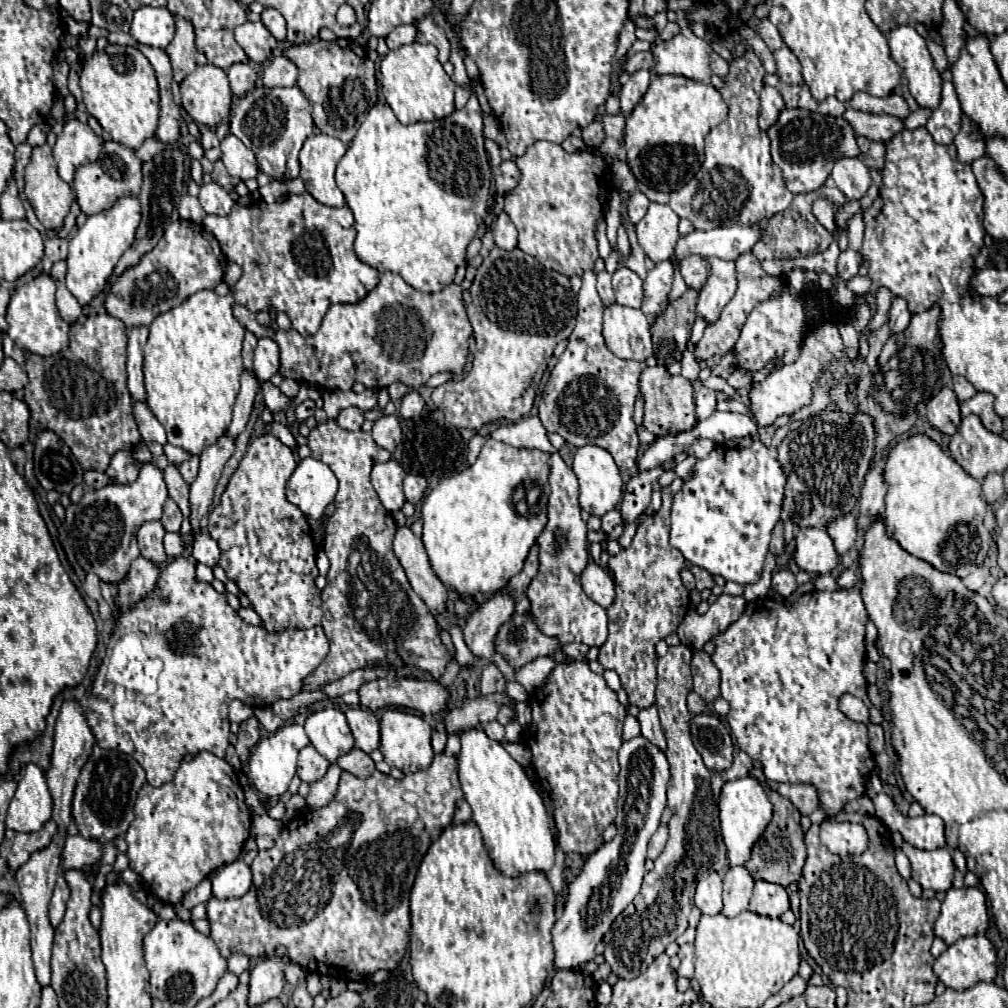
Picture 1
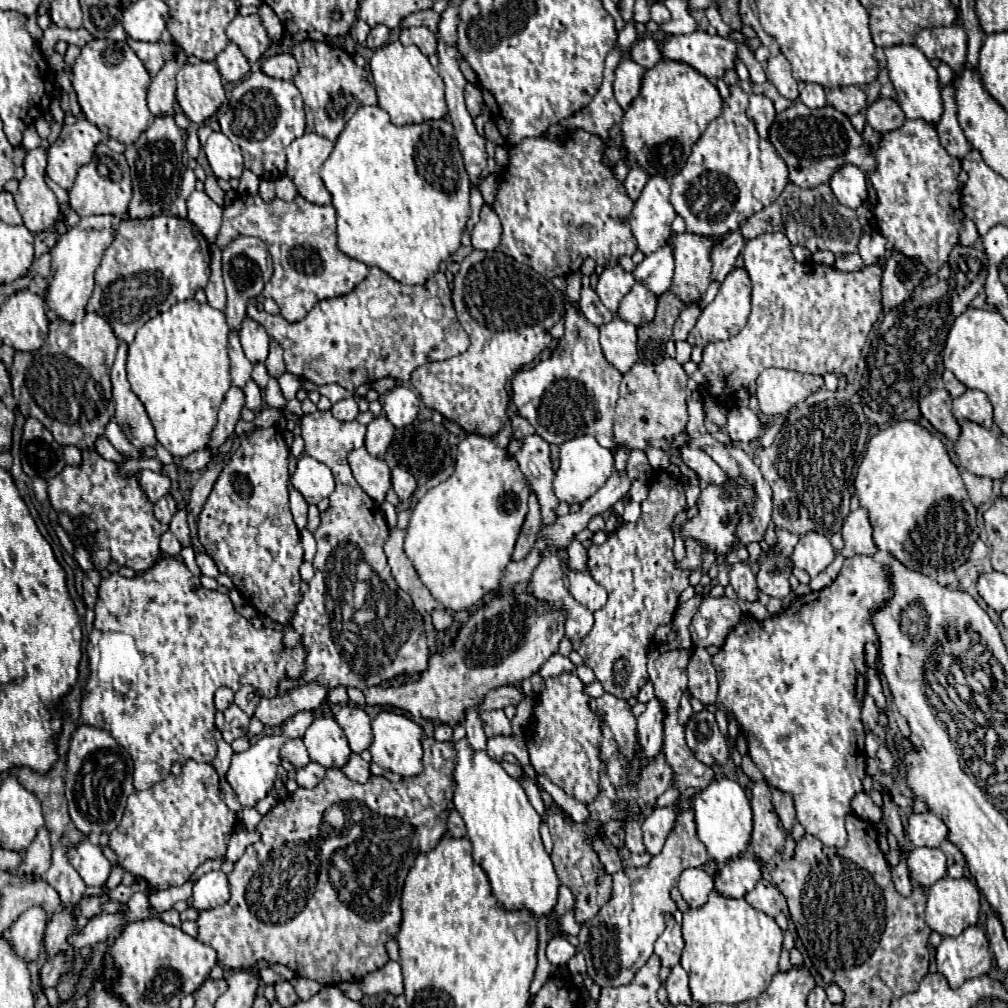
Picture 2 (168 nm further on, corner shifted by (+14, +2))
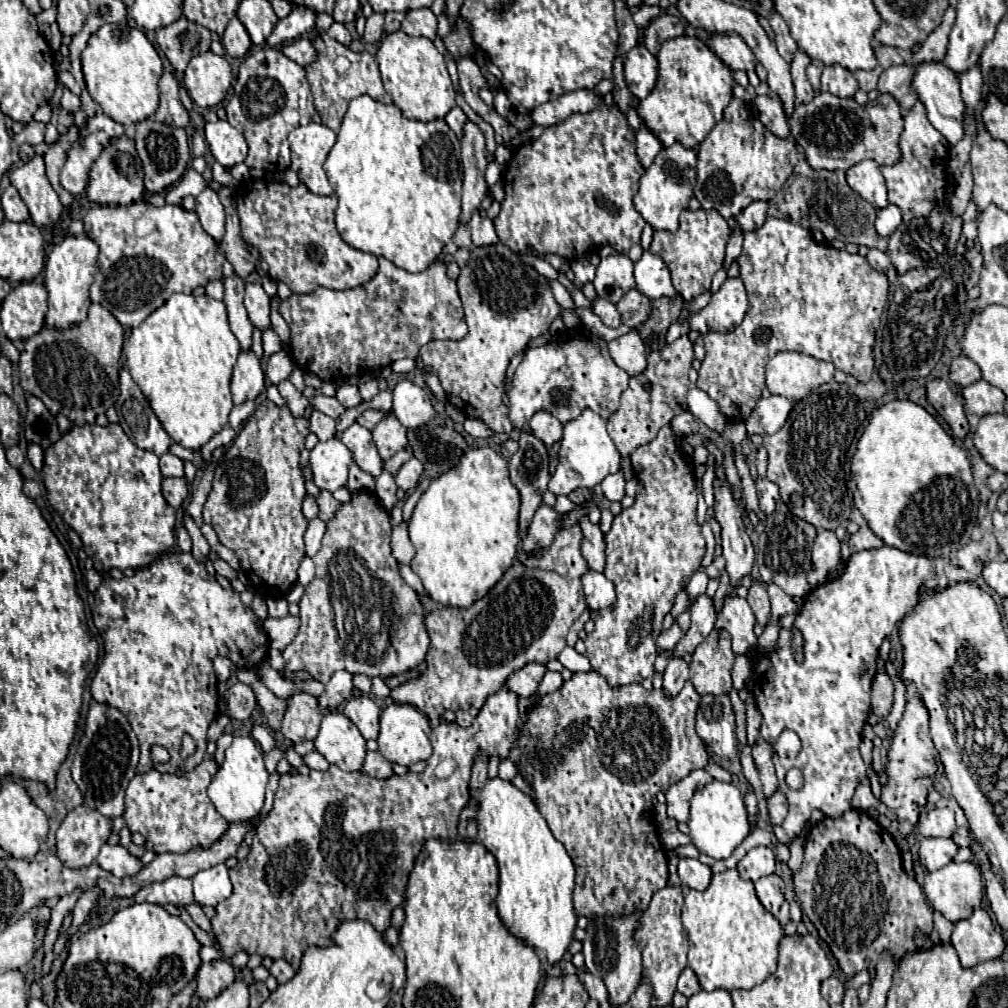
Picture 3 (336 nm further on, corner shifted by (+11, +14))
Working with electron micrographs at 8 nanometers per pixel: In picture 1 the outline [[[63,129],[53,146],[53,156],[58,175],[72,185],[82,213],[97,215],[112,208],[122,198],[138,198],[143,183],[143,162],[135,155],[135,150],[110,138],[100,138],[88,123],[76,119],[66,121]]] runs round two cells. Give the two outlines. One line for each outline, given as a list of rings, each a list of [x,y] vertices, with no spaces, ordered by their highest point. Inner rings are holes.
[[[76,119],[66,121],[63,129],[53,146],[53,156],[58,175],[72,185],[78,167],[97,161],[105,139],[96,135],[88,123]]]
[[[110,138],[103,142],[101,155],[97,161],[78,167],[72,188],[81,212],[87,216],[97,215],[113,207],[122,198],[138,198],[143,183],[142,161],[135,155],[135,150],[125,147]]]

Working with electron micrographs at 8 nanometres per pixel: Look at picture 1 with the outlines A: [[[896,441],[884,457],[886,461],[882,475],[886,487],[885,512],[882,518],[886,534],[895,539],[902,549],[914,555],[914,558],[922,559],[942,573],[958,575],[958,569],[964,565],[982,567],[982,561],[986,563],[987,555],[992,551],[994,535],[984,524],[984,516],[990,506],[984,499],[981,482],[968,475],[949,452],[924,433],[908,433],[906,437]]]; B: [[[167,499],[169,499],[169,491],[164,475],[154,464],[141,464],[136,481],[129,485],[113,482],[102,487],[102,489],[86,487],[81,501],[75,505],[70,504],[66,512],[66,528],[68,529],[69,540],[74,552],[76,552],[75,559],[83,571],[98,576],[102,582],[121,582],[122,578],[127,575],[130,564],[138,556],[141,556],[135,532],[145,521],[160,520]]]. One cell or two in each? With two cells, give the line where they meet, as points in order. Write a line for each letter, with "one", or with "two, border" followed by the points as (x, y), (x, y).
A: one
B: one

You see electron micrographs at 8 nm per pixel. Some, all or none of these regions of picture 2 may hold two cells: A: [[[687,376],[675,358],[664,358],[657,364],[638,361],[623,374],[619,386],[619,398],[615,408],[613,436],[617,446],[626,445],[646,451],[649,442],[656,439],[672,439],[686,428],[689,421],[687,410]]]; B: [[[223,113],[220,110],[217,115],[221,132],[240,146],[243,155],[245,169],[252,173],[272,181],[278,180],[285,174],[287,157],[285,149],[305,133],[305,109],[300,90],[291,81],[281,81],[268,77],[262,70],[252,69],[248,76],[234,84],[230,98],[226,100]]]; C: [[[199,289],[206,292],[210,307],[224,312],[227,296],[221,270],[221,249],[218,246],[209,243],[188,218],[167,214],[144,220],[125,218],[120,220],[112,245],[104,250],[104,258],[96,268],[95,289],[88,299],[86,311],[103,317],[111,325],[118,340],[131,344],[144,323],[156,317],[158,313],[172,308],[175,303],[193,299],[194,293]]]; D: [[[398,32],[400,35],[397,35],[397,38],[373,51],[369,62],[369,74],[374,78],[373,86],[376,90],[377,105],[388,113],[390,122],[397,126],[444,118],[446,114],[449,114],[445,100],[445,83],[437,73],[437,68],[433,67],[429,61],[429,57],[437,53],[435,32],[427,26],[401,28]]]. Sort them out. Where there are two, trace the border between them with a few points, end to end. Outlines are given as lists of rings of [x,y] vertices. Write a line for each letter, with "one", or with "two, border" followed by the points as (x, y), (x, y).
A: one
B: one
C: two, border (211, 244), (209, 247), (210, 274), (204, 289)
D: two, border (396, 38), (405, 45), (413, 44), (428, 57)

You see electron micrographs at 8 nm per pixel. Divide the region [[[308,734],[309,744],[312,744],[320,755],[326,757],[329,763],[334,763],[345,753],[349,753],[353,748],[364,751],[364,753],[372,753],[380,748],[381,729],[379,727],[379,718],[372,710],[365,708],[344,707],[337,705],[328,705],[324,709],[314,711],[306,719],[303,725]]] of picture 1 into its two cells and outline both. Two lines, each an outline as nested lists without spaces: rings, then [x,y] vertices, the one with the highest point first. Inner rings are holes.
[[[328,705],[314,711],[303,725],[312,744],[329,763],[334,763],[354,748],[355,739],[348,726],[344,709],[337,705]]]
[[[344,707],[348,726],[355,739],[354,748],[372,753],[380,748],[381,729],[379,727],[379,718],[372,710],[365,708]]]

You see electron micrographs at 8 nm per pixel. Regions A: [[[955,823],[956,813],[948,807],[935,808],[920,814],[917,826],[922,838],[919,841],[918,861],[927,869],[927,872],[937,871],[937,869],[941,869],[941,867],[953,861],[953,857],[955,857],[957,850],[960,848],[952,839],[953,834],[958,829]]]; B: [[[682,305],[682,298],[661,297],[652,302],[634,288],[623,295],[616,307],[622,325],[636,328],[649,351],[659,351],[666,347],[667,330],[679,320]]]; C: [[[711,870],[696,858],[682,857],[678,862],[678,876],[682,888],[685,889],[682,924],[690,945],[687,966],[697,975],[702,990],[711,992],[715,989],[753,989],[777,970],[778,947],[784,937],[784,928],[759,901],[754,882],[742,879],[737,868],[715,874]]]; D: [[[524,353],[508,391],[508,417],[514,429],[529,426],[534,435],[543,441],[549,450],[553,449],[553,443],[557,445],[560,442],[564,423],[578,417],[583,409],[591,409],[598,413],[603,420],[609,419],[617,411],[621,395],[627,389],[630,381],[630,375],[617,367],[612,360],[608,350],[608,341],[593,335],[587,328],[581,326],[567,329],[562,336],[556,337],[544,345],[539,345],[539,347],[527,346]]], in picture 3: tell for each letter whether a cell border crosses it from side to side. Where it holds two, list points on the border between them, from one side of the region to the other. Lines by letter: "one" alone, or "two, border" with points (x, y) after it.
A: two, border (922, 838), (927, 836), (951, 838)
B: two, border (652, 302), (651, 312), (636, 328)
C: two, border (712, 874), (703, 890), (691, 888), (685, 891)
D: two, border (563, 424), (549, 411), (541, 409), (530, 418), (527, 423), (528, 425)

